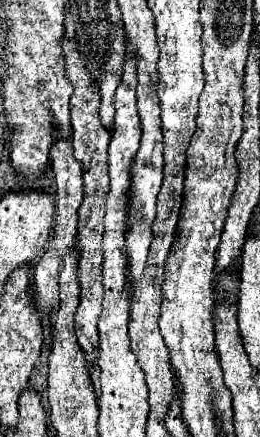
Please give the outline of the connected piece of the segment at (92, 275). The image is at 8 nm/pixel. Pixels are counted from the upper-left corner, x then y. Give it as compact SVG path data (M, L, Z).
M66 36L62 40L62 50L66 58L66 78L74 86L74 92L70 96L70 122L72 122L72 148L74 158L82 164L82 178L84 178L84 200L78 210L78 236L76 236L76 252L78 252L78 282L80 282L80 304L76 312L76 336L78 344L86 354L86 364L90 370L92 380L98 378L98 330L96 322L100 318L100 304L102 304L102 284L100 284L100 264L102 264L102 232L104 232L104 196L108 192L108 158L106 150L110 144L110 132L100 124L98 118L98 106L100 106L100 94L98 86L88 76L88 70L84 68L80 60L80 52L76 50L76 44L70 42Z

